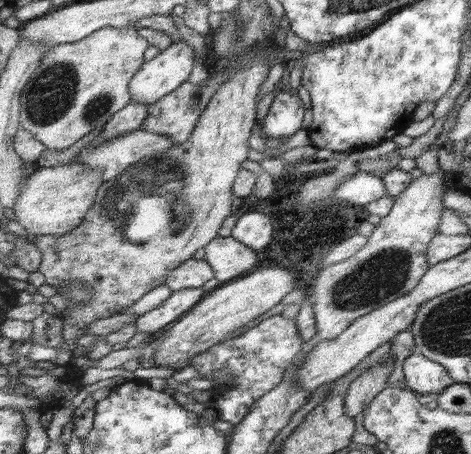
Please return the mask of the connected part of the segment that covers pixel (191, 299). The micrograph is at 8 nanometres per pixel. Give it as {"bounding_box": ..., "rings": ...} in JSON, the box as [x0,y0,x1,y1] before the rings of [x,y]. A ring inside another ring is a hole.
{"bounding_box":[135,288,205,335],"rings":[[[186,288],[173,291],[169,298],[159,307],[150,310],[135,319],[136,332],[149,332],[158,335],[174,321],[191,310],[205,295],[201,288]]]}

